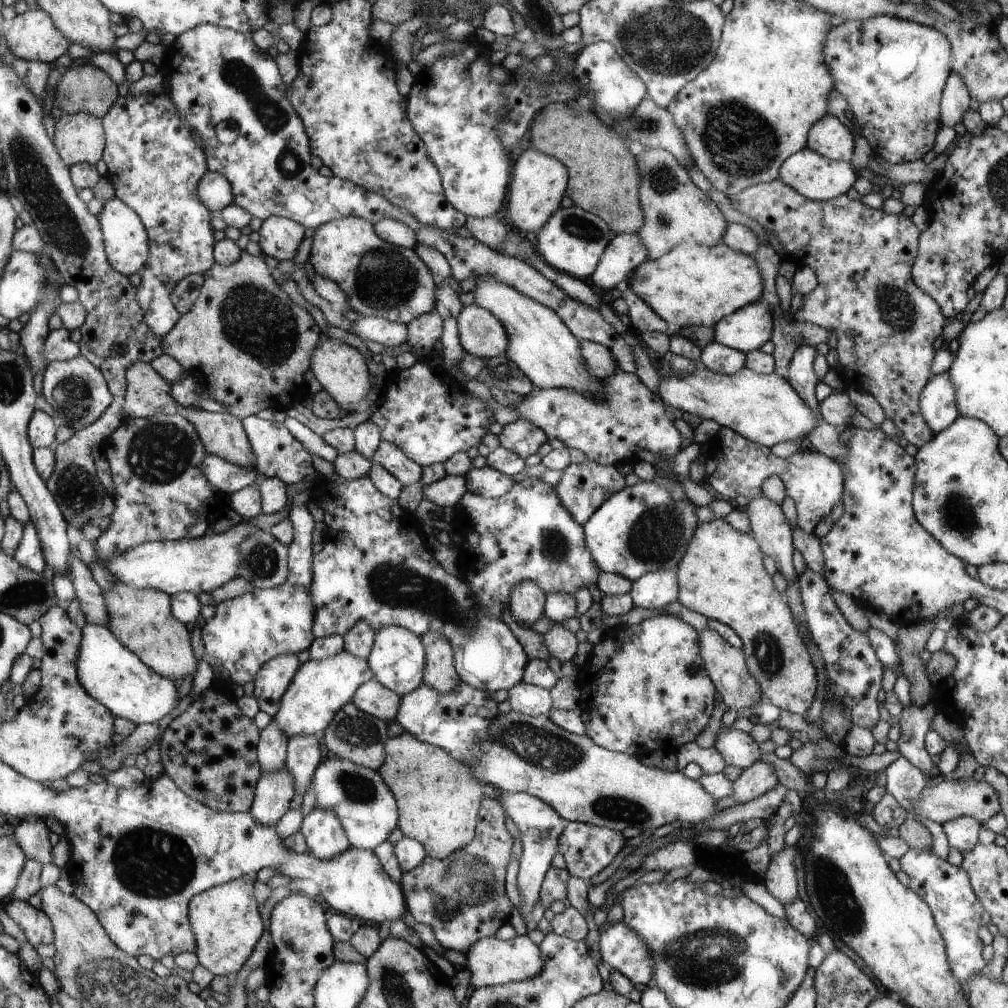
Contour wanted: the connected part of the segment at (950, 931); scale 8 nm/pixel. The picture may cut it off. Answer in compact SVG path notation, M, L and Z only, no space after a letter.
M908 850L902 858L900 865L909 877L910 882L907 888L914 890L924 903L928 904L936 928L942 936L945 944L945 952L950 964L950 970L954 978L958 980L960 988L968 986L968 980L972 976L986 973L986 960L982 957L984 945L978 937L978 930L991 922L988 912L976 898L968 874L958 866L952 866L944 858L938 858L932 850Z

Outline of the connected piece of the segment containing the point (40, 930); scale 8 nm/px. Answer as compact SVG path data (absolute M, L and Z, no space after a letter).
M10 898L2 904L8 916L24 932L28 943L36 948L39 944L53 944L55 932L47 914L30 906L28 901Z

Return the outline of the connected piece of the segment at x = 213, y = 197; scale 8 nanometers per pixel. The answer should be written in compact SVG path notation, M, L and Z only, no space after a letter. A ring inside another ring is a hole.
M206 172L200 178L200 183L196 188L196 196L215 215L232 205L231 184L222 174L216 174L216 172Z

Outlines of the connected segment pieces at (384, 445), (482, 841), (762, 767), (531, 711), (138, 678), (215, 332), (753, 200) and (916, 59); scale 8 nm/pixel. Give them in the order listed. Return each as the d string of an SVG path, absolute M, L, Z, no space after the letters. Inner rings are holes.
M381 440L378 450L372 454L371 462L384 466L384 469L398 478L404 487L415 484L422 479L423 468L410 460L398 446L394 446L386 440Z
M485 799L476 836L470 844L444 859L428 856L420 867L402 874L399 884L403 886L407 909L418 923L430 926L445 950L466 954L476 942L494 937L502 924L510 922L512 904L504 894L504 874L512 836L504 826L506 814L498 800Z
M756 760L755 764L744 769L742 774L732 781L732 798L738 804L745 804L779 785L776 774L768 762Z
M519 683L508 690L512 711L532 717L546 715L554 709L551 692L540 686Z
M88 623L84 626L84 637L76 660L76 674L88 694L102 702L112 712L112 716L130 720L136 726L160 722L179 703L180 683L172 678L164 678L154 669L148 668L107 626Z
M243 251L234 264L223 266L216 261L214 266L204 274L204 286L202 286L202 290L200 290L198 300L196 300L196 303L189 312L179 316L179 323L162 339L162 346L163 355L172 356L188 374L193 373L195 381L208 391L214 401L218 402L218 404L222 404L222 406L226 406L228 413L231 413L234 417L238 417L240 421L243 421L244 418L258 414L258 412L262 410L268 408L276 409L276 406L280 406L280 404L276 404L276 402L280 402L280 400L276 400L278 394L288 392L290 384L294 386L294 384L302 384L302 382L304 382L304 374L306 374L308 370L311 370L310 360L312 360L312 352L314 352L316 346L318 346L318 338L320 338L320 328L316 326L314 318L308 314L307 310L300 308L298 304L294 304L294 302L288 298L288 294L286 294L282 287L278 286L278 284L272 280L270 268L266 266L266 262L264 262L260 256L251 256L248 252Z
M780 179L746 188L728 199L734 210L756 220L764 230L777 237L784 256L798 267L808 265L816 273L819 280L816 293L804 297L800 310L792 315L795 321L806 321L836 334L838 346L834 350L838 360L830 369L841 378L866 378L868 393L875 397L885 416L896 425L899 436L918 449L922 444L928 444L935 434L922 418L920 392L933 376L934 341L948 321L942 316L938 303L922 292L912 279L921 232L911 218L903 213L896 215L887 214L882 209L874 210L854 193L842 194L825 202L808 200Z
M896 16L845 21L833 26L824 40L824 64L834 78L835 90L846 98L862 136L872 148L872 156L880 156L892 165L923 160L933 150L935 137L942 127L940 102L952 73L951 63L950 42L942 32L936 32L932 26L900 20Z

